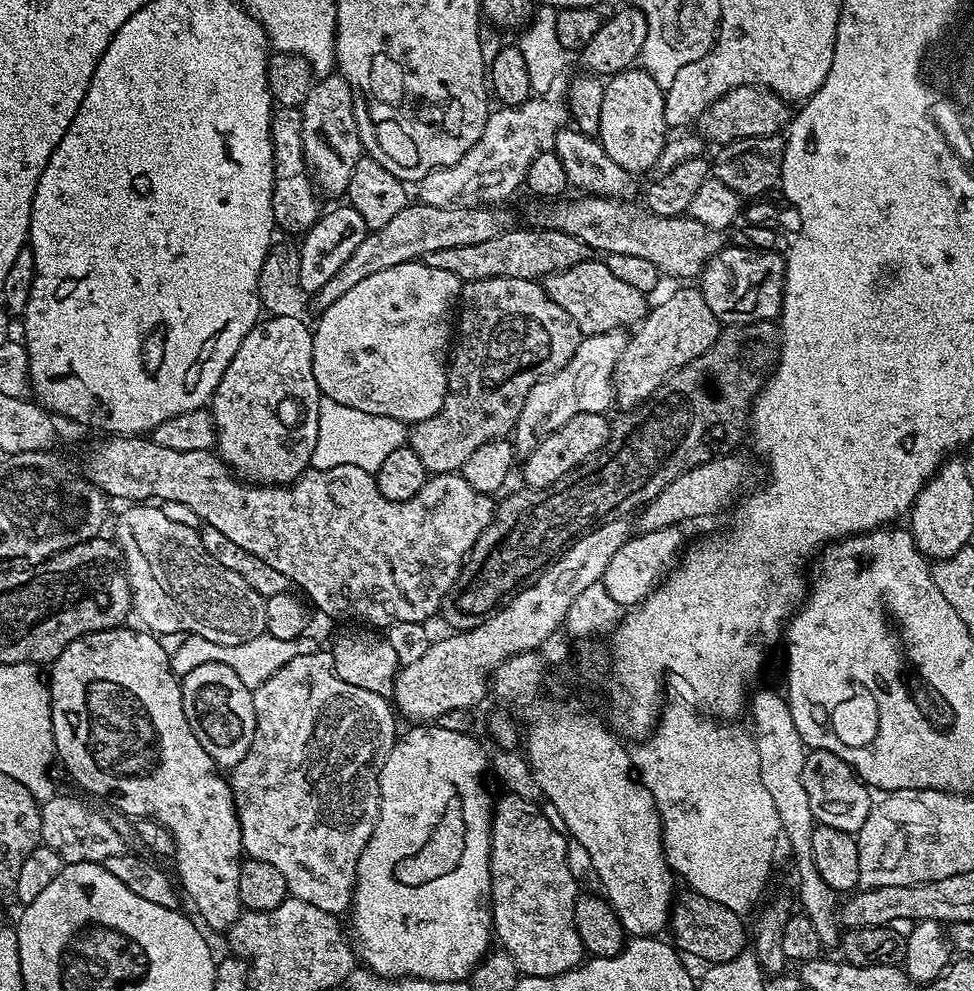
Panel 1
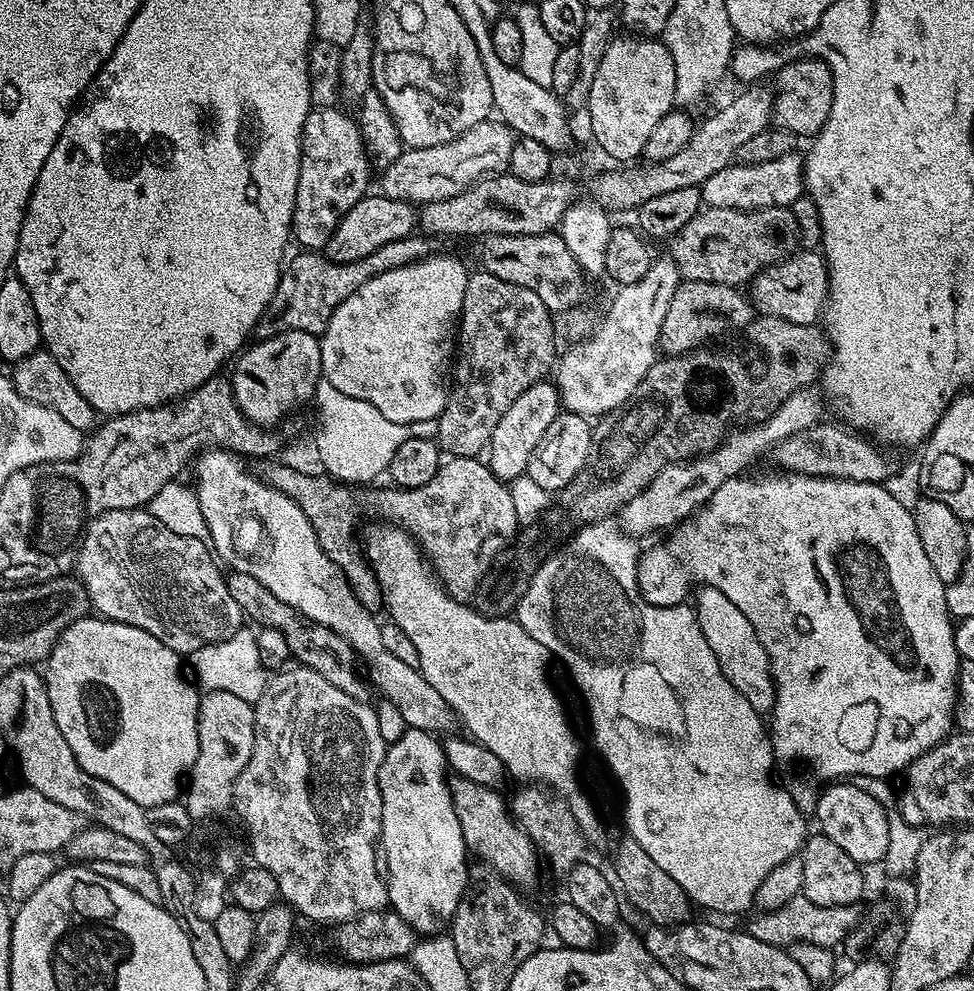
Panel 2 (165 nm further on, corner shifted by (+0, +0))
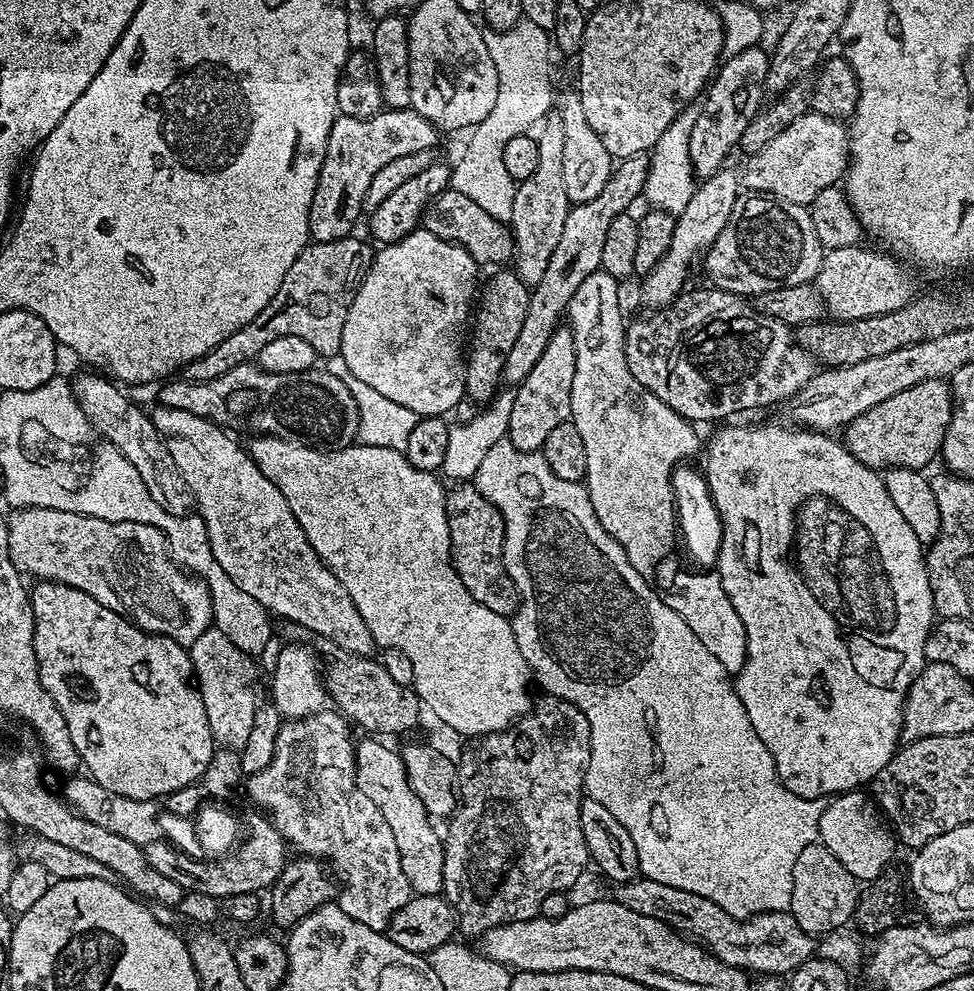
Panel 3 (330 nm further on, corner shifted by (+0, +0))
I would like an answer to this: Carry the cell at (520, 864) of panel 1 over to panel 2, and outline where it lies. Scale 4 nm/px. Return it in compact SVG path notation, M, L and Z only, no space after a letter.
M453 775L448 782L448 789L452 795L454 802L454 814L458 814L458 822L462 826L462 836L468 844L469 853L481 856L483 863L487 865L496 875L504 877L509 884L521 889L528 890L528 887L535 882L540 876L541 857L538 855L538 849L533 844L528 833L516 823L511 811L510 804L507 799L504 800L499 795L497 789L488 788L485 785L478 785L468 778Z

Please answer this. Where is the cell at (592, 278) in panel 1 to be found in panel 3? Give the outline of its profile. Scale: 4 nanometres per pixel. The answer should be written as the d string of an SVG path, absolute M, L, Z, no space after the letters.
M449 187L448 191L438 194L428 203L422 217L422 226L430 234L434 234L443 240L450 240L454 244L461 244L470 254L470 258L476 260L477 265L496 264L492 266L504 266L513 259L514 245L512 242L511 227L503 220L495 220L486 210L471 198L466 198L458 190Z

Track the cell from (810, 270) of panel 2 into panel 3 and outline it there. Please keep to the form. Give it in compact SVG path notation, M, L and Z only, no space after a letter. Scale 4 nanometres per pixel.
M842 246L825 251L814 287L823 298L827 315L833 321L885 316L894 310L902 310L902 306L916 299L918 289L915 274L903 268L900 265L903 263L895 255L879 251L867 252L864 246Z

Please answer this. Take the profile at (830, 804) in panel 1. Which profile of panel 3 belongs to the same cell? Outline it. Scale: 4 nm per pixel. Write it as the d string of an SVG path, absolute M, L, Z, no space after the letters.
M860 790L842 792L828 800L820 823L819 843L824 844L858 882L865 884L891 865L889 862L898 844L879 807L862 793Z

